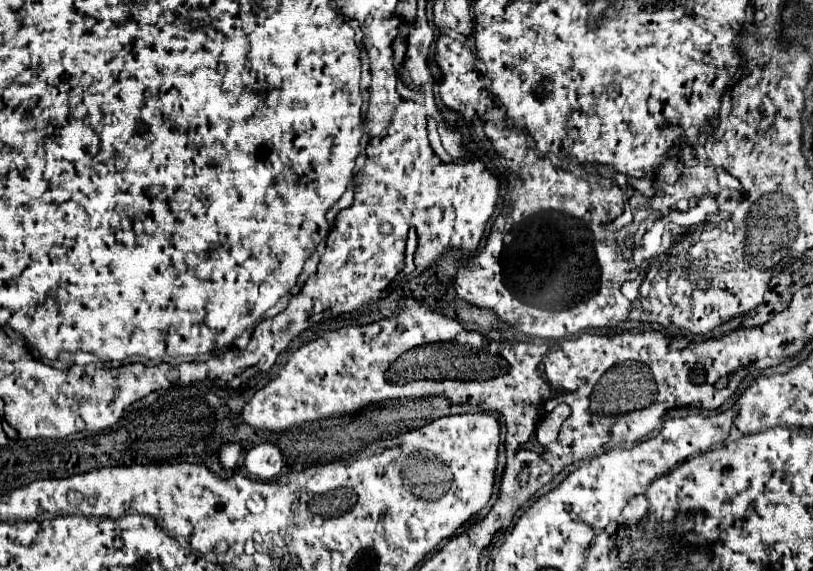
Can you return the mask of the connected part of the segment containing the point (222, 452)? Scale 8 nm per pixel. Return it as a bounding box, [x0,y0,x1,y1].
[218,443,242,469]

